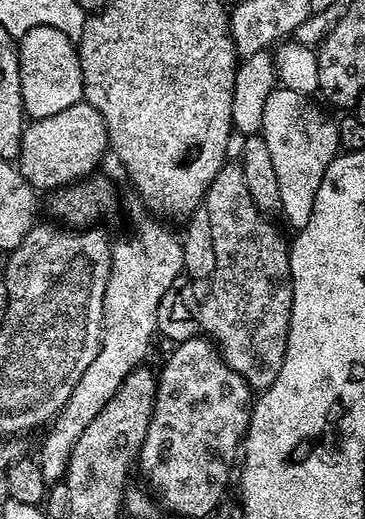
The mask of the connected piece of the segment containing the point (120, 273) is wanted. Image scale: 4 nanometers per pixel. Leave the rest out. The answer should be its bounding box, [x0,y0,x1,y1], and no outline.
[38,216,184,484]

